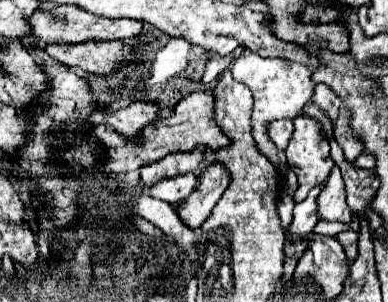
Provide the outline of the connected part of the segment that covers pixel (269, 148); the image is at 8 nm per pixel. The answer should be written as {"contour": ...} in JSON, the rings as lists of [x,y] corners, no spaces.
{"contour":[[[245,51],[239,59],[235,59],[233,63],[233,79],[247,85],[253,93],[255,105],[253,105],[253,117],[251,117],[251,125],[253,125],[253,137],[255,143],[259,147],[259,151],[263,151],[263,155],[267,155],[271,159],[271,163],[275,163],[275,167],[279,169],[279,173],[283,175],[287,171],[287,161],[285,161],[285,153],[279,151],[269,135],[267,135],[267,125],[273,119],[295,119],[297,113],[305,107],[305,103],[309,103],[315,83],[311,79],[311,69],[303,67],[299,63],[291,63],[287,59],[263,59],[251,51]]]}

